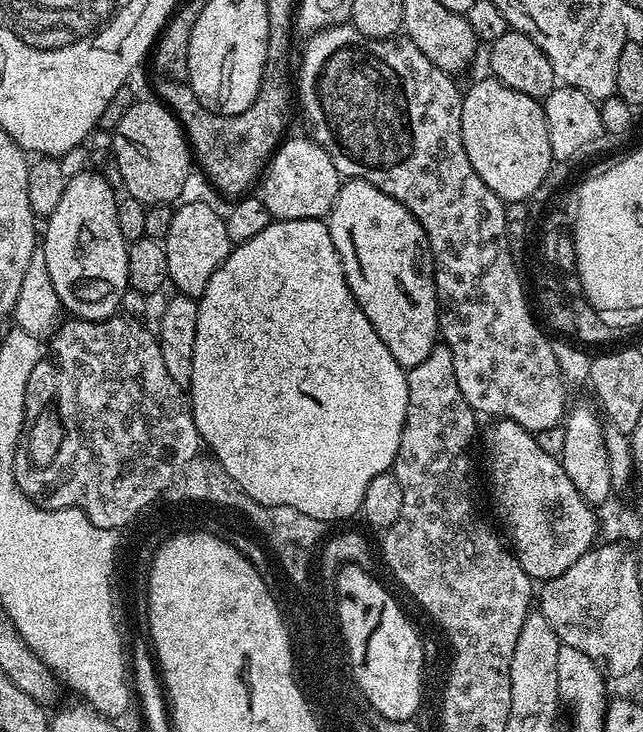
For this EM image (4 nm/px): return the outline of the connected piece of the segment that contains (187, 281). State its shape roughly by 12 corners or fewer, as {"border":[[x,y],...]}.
{"border":[[192,200],[162,241],[171,287],[199,298],[232,251],[224,220]]}

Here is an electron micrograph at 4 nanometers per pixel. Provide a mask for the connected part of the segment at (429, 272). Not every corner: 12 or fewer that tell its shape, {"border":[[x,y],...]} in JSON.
{"border":[[345,179],[326,217],[394,362],[438,343],[436,268],[390,194]]}

